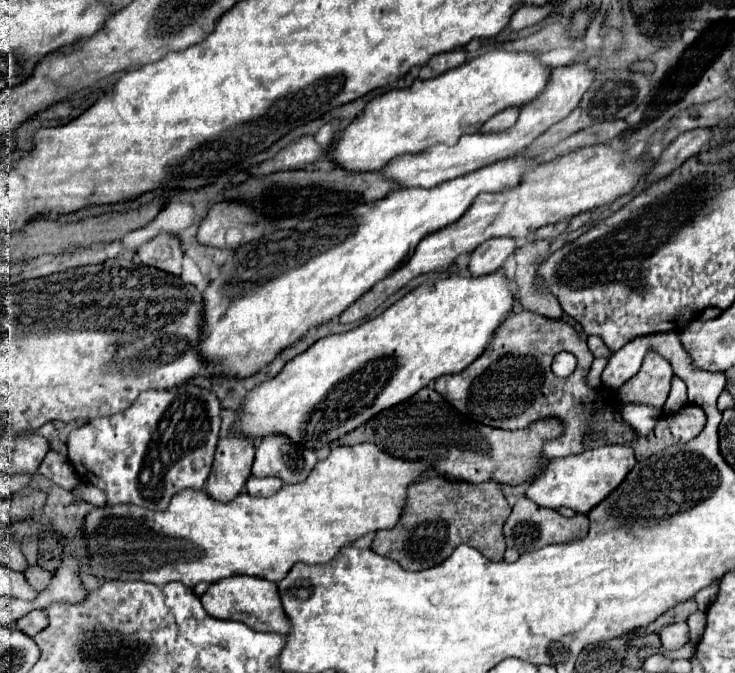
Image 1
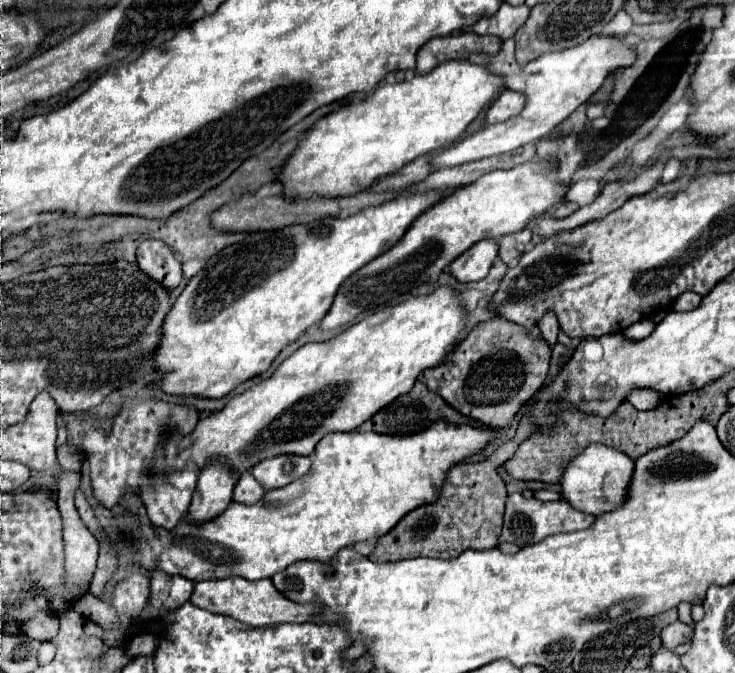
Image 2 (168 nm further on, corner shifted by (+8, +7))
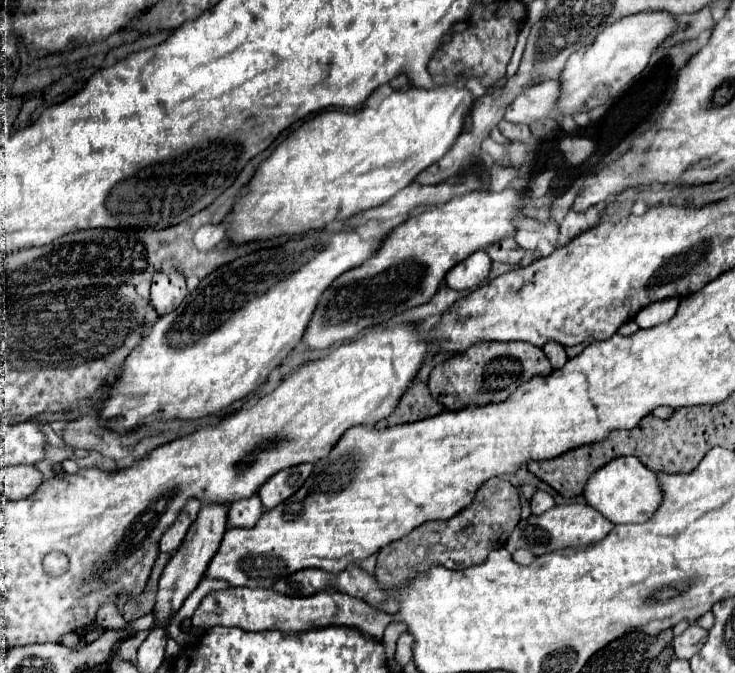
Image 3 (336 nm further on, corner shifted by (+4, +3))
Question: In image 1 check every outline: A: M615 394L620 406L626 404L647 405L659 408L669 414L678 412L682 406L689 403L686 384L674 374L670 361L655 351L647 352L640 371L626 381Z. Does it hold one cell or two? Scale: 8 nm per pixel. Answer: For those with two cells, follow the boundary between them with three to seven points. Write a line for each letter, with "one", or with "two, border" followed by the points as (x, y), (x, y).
A: two, border (674, 374), (670, 379), (670, 388), (662, 409)

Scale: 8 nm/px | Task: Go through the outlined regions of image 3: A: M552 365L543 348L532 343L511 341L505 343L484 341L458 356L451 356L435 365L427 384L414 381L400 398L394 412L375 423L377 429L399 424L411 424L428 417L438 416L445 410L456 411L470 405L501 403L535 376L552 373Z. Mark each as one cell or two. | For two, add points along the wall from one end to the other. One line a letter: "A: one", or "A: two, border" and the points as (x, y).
A: two, border (427, 384), (430, 394), (445, 409)

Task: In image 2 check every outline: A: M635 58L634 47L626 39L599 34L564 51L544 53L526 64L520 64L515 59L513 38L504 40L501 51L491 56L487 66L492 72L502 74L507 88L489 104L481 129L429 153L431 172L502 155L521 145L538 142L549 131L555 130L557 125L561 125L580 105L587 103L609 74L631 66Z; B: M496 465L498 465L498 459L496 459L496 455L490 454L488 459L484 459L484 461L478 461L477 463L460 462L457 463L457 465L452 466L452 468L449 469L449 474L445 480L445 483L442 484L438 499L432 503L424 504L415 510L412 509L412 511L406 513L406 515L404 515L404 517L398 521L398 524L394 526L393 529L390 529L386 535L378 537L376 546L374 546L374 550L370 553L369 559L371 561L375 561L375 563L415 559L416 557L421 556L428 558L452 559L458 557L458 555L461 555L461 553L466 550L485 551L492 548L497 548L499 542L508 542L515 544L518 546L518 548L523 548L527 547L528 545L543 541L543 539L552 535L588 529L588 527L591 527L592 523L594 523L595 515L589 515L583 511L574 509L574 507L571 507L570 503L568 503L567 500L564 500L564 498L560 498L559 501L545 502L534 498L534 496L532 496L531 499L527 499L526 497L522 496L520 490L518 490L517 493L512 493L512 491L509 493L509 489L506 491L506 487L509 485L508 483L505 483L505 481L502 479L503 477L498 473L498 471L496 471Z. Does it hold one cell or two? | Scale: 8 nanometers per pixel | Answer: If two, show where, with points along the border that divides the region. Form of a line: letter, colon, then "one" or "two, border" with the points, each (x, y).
A: two, border (506, 88), (519, 92), (525, 99), (521, 111), (506, 120), (484, 125)
B: two, border (508, 492), (504, 503), (502, 530), (498, 538), (499, 541)

